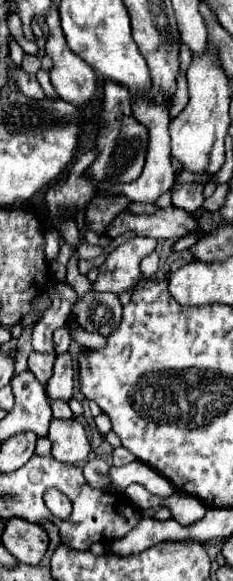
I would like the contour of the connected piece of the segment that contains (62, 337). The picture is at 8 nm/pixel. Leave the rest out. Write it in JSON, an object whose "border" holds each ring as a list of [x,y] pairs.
{"border":[[[67,325],[59,327],[53,331],[53,343],[55,343],[55,349],[57,353],[65,353],[69,349],[69,343],[71,343],[71,331],[67,329]]]}

